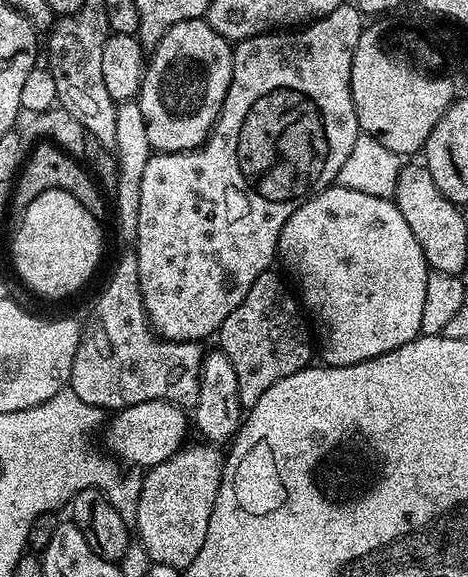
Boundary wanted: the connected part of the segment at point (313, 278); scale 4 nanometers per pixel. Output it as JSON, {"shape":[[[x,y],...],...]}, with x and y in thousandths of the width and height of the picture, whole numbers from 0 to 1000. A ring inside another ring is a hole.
{"shape":[[[724,321],[675,333],[611,383],[598,406],[594,449],[615,461],[618,473],[641,496],[639,523],[671,562],[679,615],[692,620],[686,624],[699,634],[771,629],[816,612],[833,612],[897,581],[919,464],[902,438],[902,425],[893,425],[893,411],[876,404],[868,376],[859,376],[838,345],[799,341]]]}

